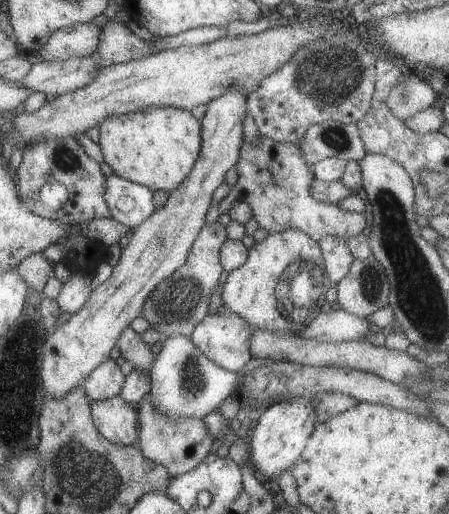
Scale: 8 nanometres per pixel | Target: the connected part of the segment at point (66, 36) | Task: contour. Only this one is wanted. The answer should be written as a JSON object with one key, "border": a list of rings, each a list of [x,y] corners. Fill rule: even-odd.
{"border":[[[90,22],[54,30],[33,56],[43,61],[56,61],[90,55],[96,50],[100,30],[101,26]]]}

